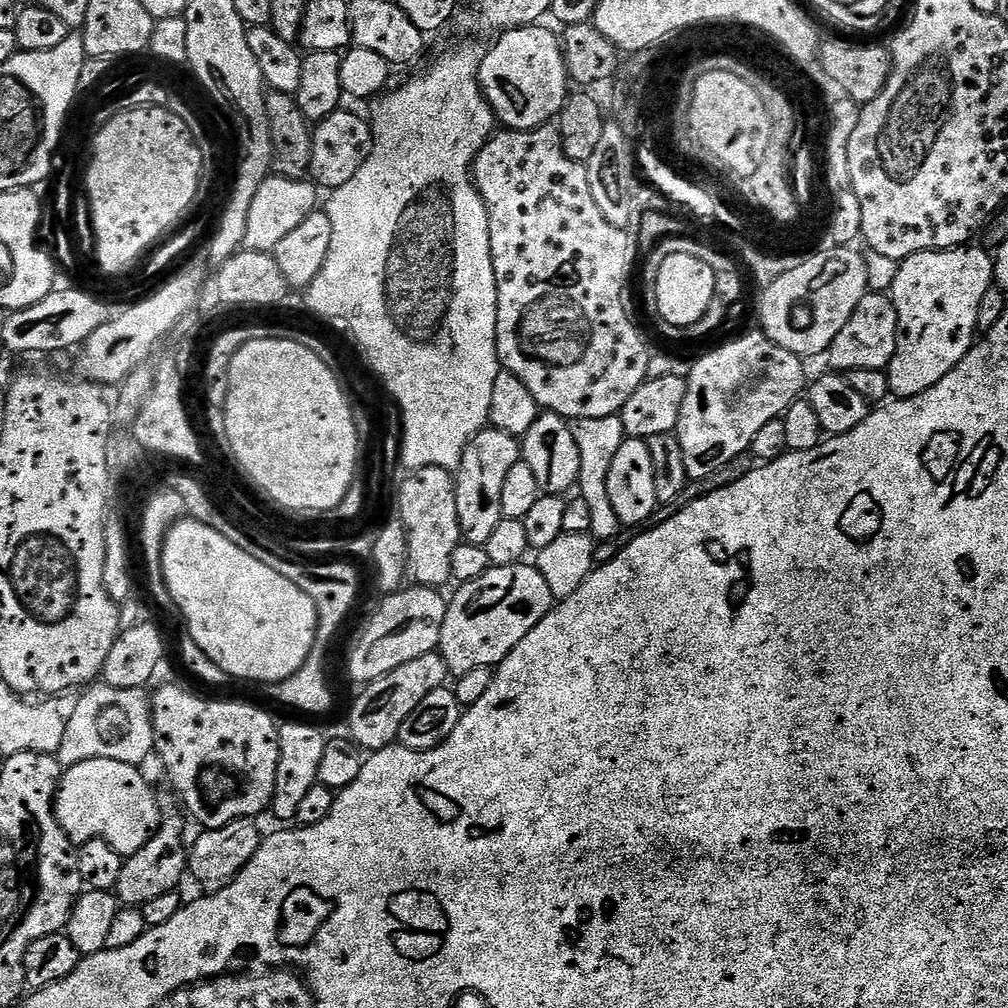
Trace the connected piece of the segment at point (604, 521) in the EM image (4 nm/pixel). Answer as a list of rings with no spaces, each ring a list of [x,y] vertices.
[[[619,414],[606,418],[582,418],[571,421],[571,425],[580,455],[578,496],[586,500],[590,510],[591,535],[597,541],[612,540],[622,531],[622,525],[618,514],[614,514],[614,505],[610,503],[610,490],[606,490],[606,478],[610,478],[610,462],[614,462],[614,454],[618,454],[626,439],[622,418]]]

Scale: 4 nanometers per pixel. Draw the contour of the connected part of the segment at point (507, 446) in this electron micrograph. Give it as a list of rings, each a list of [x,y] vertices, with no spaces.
[[[488,426],[479,432],[466,446],[464,457],[455,473],[456,501],[458,502],[458,522],[463,543],[482,544],[490,542],[490,534],[498,522],[504,519],[502,514],[502,486],[506,482],[506,473],[522,459],[522,444],[519,439],[502,430]]]

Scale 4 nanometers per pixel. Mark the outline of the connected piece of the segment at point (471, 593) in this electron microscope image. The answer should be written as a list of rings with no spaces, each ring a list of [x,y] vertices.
[[[528,562],[497,568],[490,566],[478,578],[459,585],[455,590],[457,592],[448,600],[438,651],[446,662],[449,673],[456,678],[470,674],[470,670],[478,670],[478,666],[495,669],[496,665],[507,658],[510,650],[514,650],[514,646],[518,646],[518,642],[522,642],[522,638],[526,638],[526,634],[530,634],[530,630],[534,630],[534,626],[538,626],[538,622],[542,622],[542,618],[546,618],[546,614],[554,607],[554,597],[550,586],[546,586],[546,578],[542,578],[539,568]]]

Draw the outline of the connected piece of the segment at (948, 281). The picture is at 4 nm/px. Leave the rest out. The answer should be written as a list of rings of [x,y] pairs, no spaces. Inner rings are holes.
[[[961,246],[938,252],[919,252],[899,261],[897,276],[890,289],[892,304],[898,314],[898,338],[896,353],[887,366],[888,381],[892,396],[903,398],[917,396],[930,386],[942,382],[958,362],[972,349],[978,336],[978,306],[982,306],[982,298],[986,290],[993,287],[993,257],[988,256],[976,246]]]

